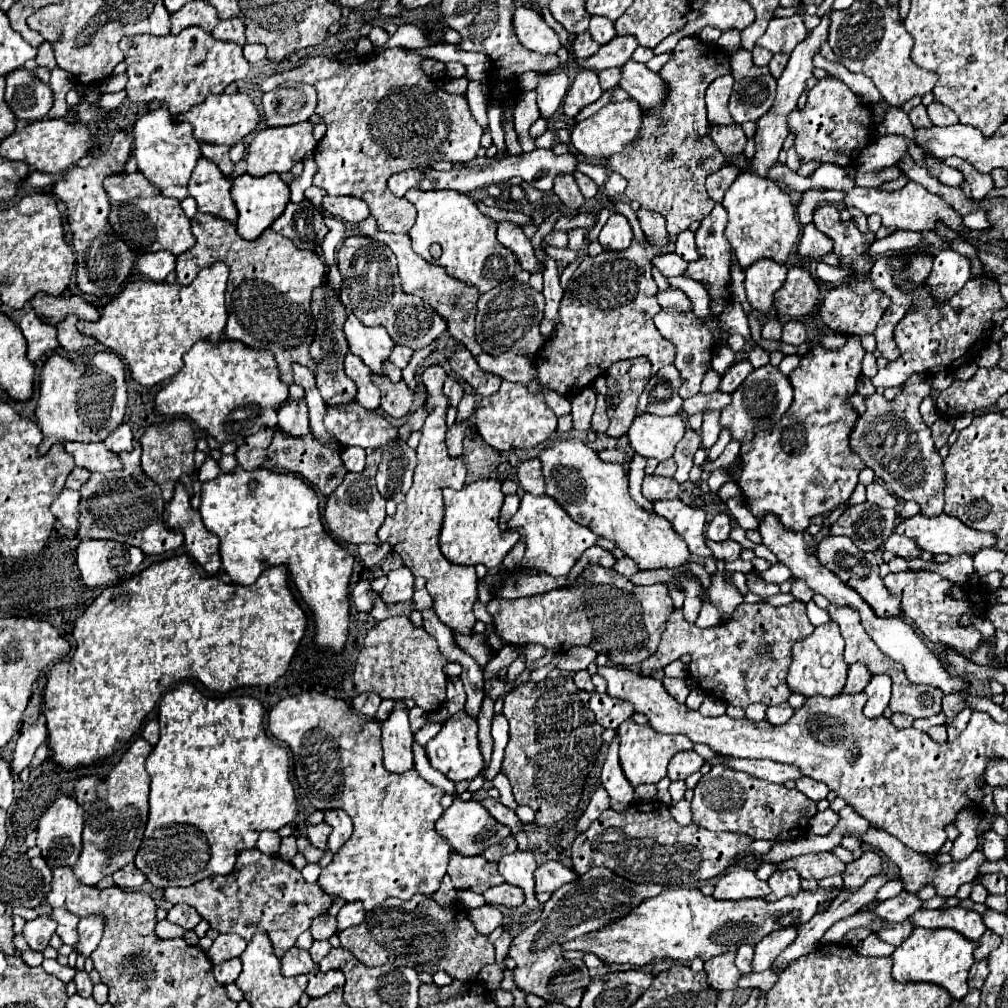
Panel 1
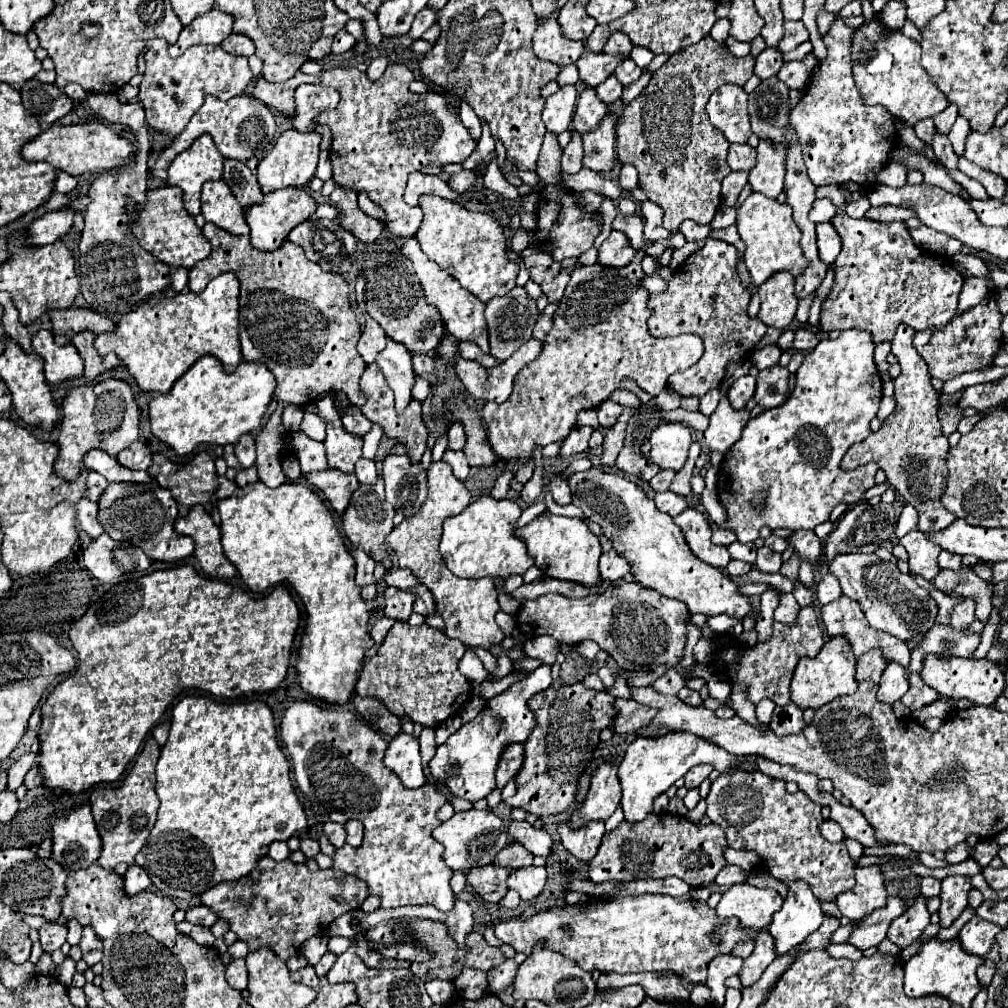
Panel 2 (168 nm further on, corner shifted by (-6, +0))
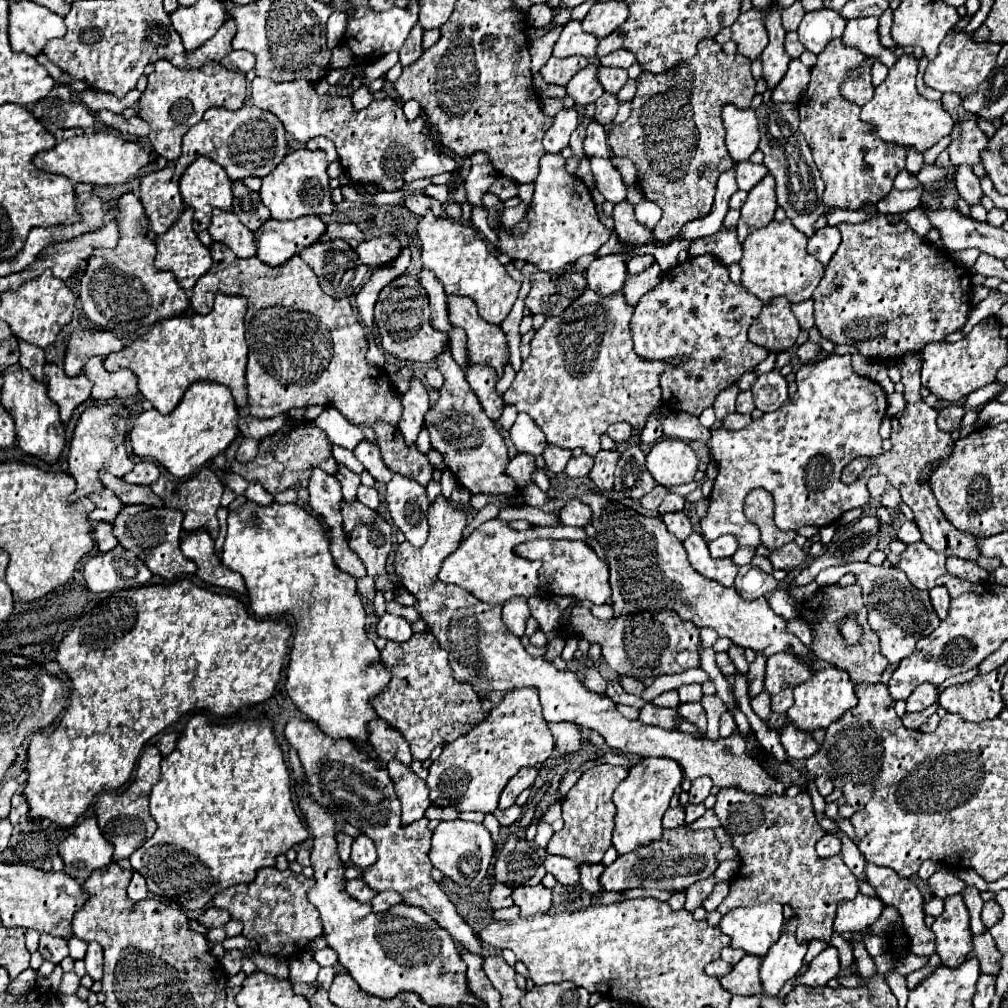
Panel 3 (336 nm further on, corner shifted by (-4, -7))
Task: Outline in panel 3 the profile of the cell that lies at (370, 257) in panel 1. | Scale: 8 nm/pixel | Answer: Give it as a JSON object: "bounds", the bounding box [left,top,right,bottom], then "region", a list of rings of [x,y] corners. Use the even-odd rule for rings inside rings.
{"bounds":[375,279,447,361],"region":[[[411,279],[407,285],[393,287],[385,285],[375,303],[375,325],[381,335],[381,347],[401,361],[433,361],[445,347],[447,337],[435,331],[429,325],[429,301],[425,297],[425,289],[417,279]]]}

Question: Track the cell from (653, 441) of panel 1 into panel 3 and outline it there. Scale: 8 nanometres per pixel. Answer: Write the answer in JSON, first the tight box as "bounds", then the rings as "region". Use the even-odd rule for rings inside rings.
{"bounds":[647,439,697,487],"region":[[[661,439],[647,453],[647,469],[665,487],[691,483],[697,471],[697,457],[681,439]]]}

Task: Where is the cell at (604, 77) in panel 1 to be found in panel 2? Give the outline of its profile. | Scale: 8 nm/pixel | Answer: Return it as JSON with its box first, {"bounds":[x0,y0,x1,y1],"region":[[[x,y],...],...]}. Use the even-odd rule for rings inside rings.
{"bounds":[595,76,623,104],"region":[[[609,76],[603,84],[599,84],[599,86],[595,88],[597,98],[599,98],[601,102],[605,102],[605,104],[611,104],[611,102],[619,100],[619,98],[621,98],[621,90],[623,90],[623,86],[621,86],[619,80],[613,78],[613,76]]]}

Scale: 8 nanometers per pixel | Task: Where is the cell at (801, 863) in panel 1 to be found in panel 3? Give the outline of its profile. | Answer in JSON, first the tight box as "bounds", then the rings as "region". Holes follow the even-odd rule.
{"bounds":[713,789,859,941],"region":[[[721,789],[713,811],[741,857],[741,867],[733,877],[729,895],[717,911],[727,913],[735,907],[753,907],[769,901],[791,905],[799,917],[799,941],[829,941],[839,901],[853,899],[859,887],[857,877],[849,873],[841,855],[821,859],[815,853],[815,843],[825,831],[815,819],[811,795],[805,791],[797,797],[757,797],[753,793],[741,793],[741,789]]]}

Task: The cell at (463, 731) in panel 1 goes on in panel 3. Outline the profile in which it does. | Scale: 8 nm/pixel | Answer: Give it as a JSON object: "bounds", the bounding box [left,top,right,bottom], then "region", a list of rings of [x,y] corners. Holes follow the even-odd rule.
{"bounds":[429,689,553,813],"region":[[[513,689],[491,709],[481,725],[475,725],[469,733],[443,747],[441,757],[429,767],[429,799],[441,807],[451,805],[459,811],[491,813],[497,809],[499,795],[507,781],[521,767],[539,767],[549,759],[551,751],[553,737],[541,715],[537,689]]]}

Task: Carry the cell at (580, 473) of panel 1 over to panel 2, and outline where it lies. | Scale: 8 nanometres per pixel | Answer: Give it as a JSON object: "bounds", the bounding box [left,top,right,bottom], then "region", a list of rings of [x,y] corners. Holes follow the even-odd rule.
{"bounds":[567,468,753,622],"region":[[[599,468],[571,474],[567,482],[573,492],[573,504],[585,512],[587,520],[601,526],[613,548],[629,562],[637,584],[685,602],[693,614],[727,614],[743,622],[753,612],[749,596],[741,594],[739,586],[727,574],[699,562],[673,518],[659,512],[637,484]]]}

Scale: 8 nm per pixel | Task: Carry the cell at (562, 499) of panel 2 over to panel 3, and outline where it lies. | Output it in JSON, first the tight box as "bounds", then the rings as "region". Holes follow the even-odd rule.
{"bounds":[559,497,591,527],"region":[[[575,497],[569,499],[559,511],[559,521],[563,525],[583,527],[585,523],[589,523],[589,519],[591,519],[591,509],[585,503],[581,503],[579,499],[575,499]]]}

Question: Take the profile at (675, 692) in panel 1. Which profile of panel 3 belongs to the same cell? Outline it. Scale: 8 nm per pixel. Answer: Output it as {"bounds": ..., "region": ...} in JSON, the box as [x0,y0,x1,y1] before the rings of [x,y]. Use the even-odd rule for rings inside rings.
{"bounds":[677,703,707,733],"region":[[[681,703],[681,705],[677,707],[677,713],[679,713],[683,719],[691,721],[693,725],[697,725],[699,731],[705,733],[705,729],[707,729],[707,719],[705,719],[705,711],[703,711],[701,703]]]}

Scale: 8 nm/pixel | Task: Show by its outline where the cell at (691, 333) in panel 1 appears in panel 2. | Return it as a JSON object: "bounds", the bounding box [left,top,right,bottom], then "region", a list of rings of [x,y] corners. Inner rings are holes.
{"bounds":[647,238,767,398],"region":[[[709,238],[707,244],[691,254],[667,282],[667,290],[649,294],[647,308],[653,312],[647,320],[649,334],[665,338],[673,334],[697,334],[705,342],[705,354],[701,360],[683,370],[671,374],[669,388],[681,396],[701,398],[713,388],[719,388],[729,364],[741,362],[751,356],[755,344],[765,336],[767,326],[761,320],[751,320],[747,314],[751,294],[741,286],[737,274],[737,248]]]}

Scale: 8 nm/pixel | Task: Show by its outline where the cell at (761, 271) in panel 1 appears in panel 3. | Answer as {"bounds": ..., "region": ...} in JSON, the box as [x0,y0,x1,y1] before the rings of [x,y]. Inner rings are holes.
{"bounds":[749,297,799,353],"region":[[[777,297],[769,305],[763,305],[757,321],[753,321],[749,329],[749,339],[773,353],[791,349],[797,341],[797,335],[799,325],[785,297]]]}

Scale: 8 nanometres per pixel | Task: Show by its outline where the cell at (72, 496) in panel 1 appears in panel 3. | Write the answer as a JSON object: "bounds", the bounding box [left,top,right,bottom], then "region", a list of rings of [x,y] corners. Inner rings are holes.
{"bounds":[93,521,117,553],"region":[[[99,521],[95,523],[95,529],[93,529],[93,539],[97,541],[97,547],[101,553],[113,549],[117,545],[117,539],[113,537],[113,531],[111,531],[111,525],[105,523],[105,521]]]}

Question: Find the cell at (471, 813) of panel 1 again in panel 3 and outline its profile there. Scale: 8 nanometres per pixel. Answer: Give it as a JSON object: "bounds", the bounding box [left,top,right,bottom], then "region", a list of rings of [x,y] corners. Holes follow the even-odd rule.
{"bounds":[429,819,495,887],"region":[[[455,819],[455,821],[439,823],[439,827],[433,831],[429,859],[435,869],[439,869],[445,877],[453,879],[455,883],[465,885],[465,887],[477,887],[481,879],[487,875],[493,853],[495,853],[493,837],[481,823]]]}

